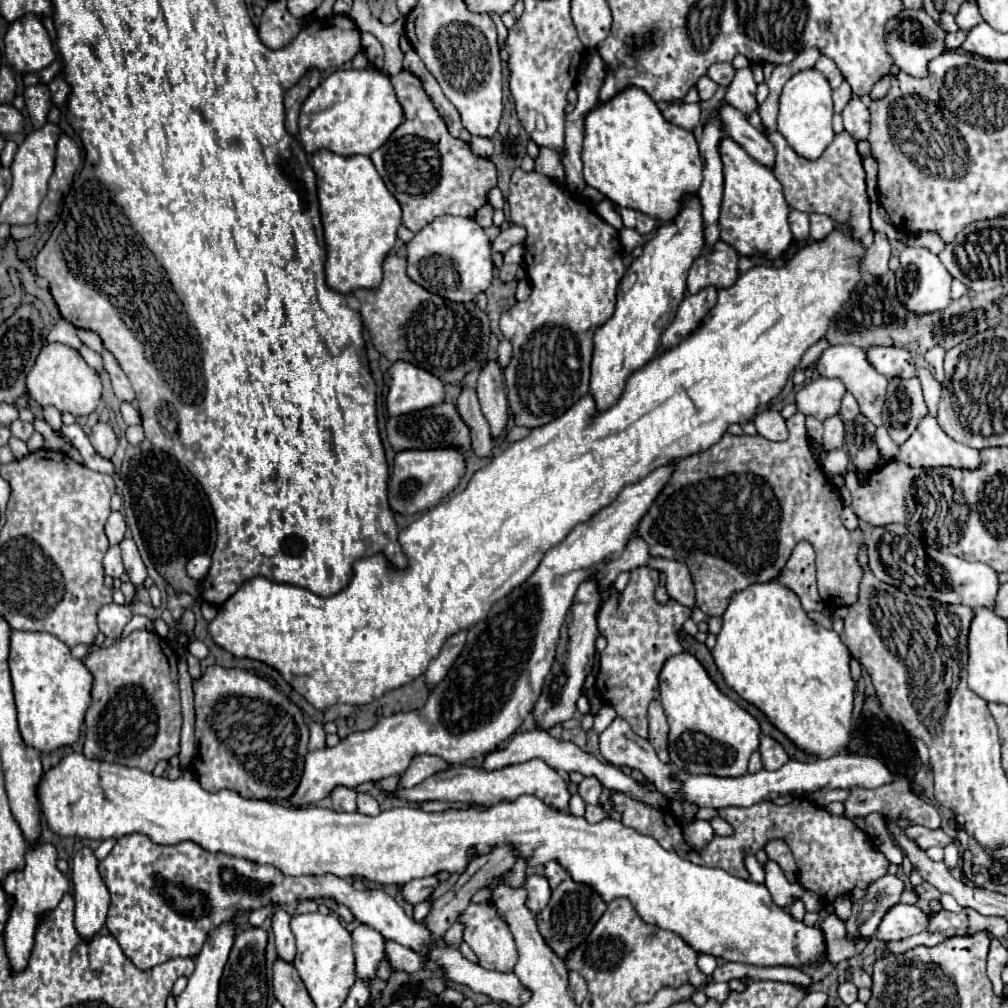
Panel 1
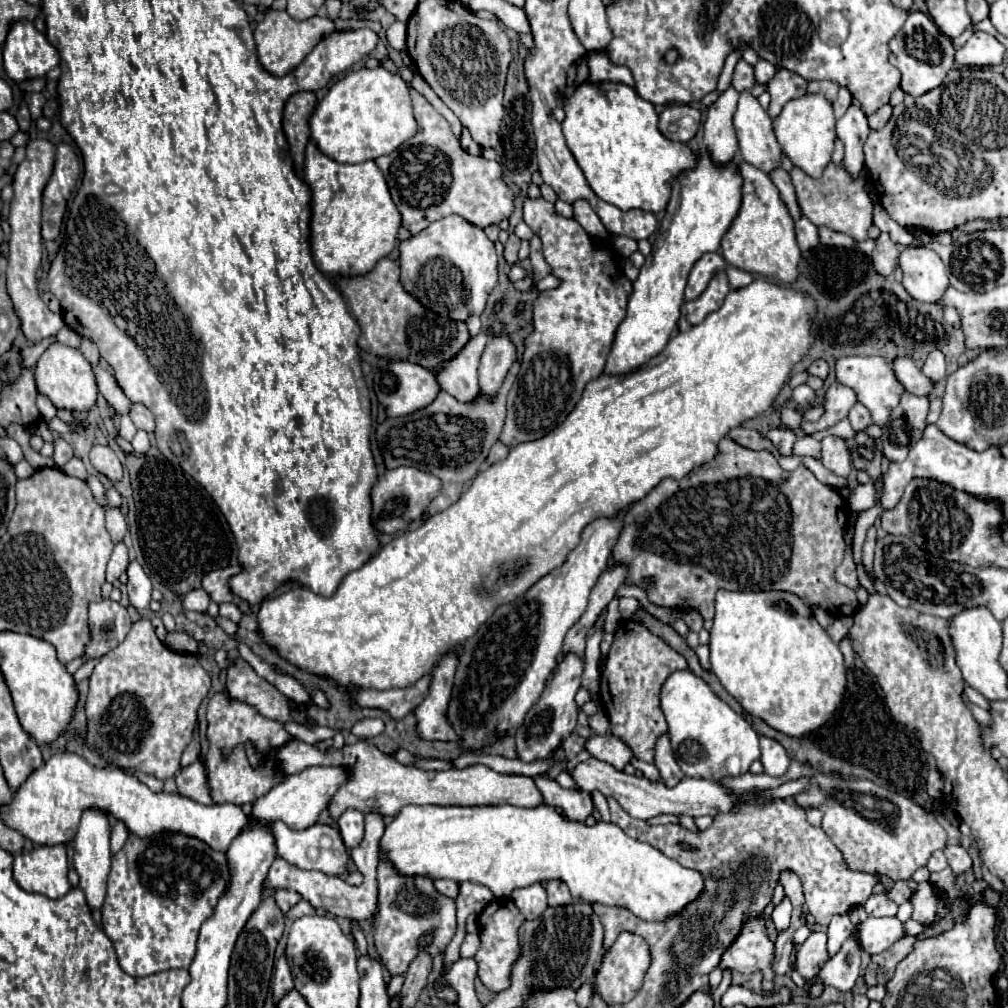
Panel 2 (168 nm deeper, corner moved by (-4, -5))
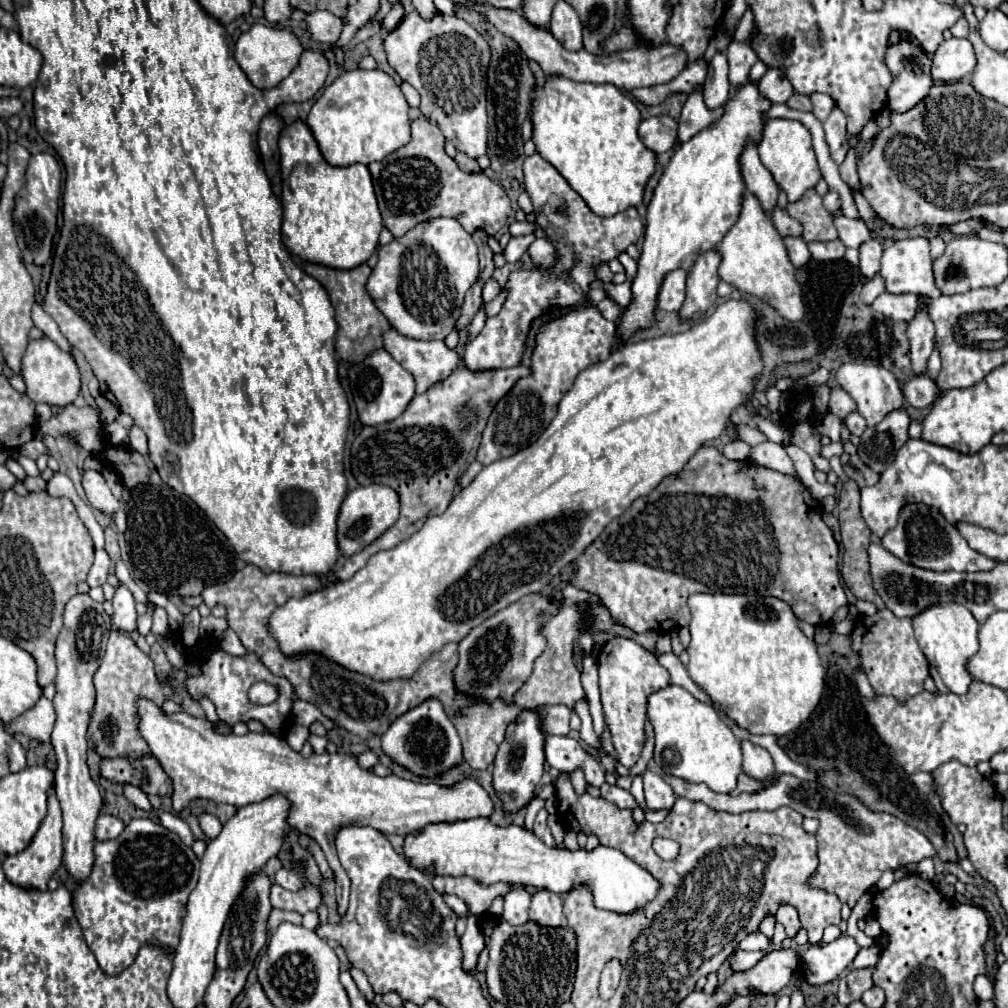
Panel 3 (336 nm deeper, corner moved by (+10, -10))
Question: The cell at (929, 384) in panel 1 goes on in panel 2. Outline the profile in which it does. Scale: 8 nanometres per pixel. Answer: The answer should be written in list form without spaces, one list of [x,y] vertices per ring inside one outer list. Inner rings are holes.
[[[935,349],[935,351],[931,351],[931,353],[927,355],[927,361],[925,361],[925,365],[923,365],[923,373],[925,373],[929,379],[933,379],[935,383],[945,377],[945,355],[943,355],[939,349]]]

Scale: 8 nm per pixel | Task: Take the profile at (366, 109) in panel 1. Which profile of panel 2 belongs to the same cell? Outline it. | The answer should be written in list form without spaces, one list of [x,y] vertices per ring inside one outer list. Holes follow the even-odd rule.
[[[381,65],[375,69],[363,67],[359,71],[349,71],[347,77],[339,79],[329,89],[329,93],[323,97],[323,101],[317,105],[311,117],[311,139],[327,157],[339,163],[363,163],[369,159],[377,159],[381,155],[389,155],[403,141],[411,139],[415,133],[417,133],[417,121],[413,117],[409,85],[397,73],[391,73]]]

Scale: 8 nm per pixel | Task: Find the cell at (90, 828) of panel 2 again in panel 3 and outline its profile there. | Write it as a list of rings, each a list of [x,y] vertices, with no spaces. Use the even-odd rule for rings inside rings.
[[[89,594],[73,596],[65,606],[63,630],[57,638],[57,694],[53,698],[57,710],[57,722],[53,730],[53,748],[57,754],[55,770],[55,794],[63,810],[63,866],[71,878],[81,884],[85,882],[95,864],[95,822],[101,808],[101,794],[97,784],[91,780],[87,768],[87,740],[85,732],[89,726],[89,712],[95,702],[93,674],[99,668],[107,638],[111,632],[111,616],[103,610],[103,604],[95,602]]]

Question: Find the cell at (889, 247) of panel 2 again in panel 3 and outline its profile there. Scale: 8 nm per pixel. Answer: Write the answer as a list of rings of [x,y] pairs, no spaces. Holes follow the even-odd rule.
[[[871,238],[869,242],[861,244],[859,248],[859,256],[861,256],[861,264],[859,270],[865,278],[873,278],[879,272],[881,266],[881,254],[883,254],[883,246],[879,240]]]

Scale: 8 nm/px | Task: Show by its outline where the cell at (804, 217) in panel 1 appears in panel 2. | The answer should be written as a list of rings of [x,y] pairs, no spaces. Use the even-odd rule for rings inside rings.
[[[801,217],[799,221],[795,221],[795,233],[797,233],[797,241],[799,241],[801,251],[809,251],[819,245],[817,227],[807,217]]]

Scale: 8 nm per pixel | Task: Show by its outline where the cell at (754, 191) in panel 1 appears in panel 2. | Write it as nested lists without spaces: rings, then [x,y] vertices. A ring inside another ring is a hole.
[[[739,163],[739,169],[745,179],[743,203],[739,215],[735,217],[733,225],[721,241],[721,255],[729,265],[741,271],[759,273],[779,283],[795,283],[799,277],[797,265],[801,261],[801,251],[795,241],[793,219],[767,173],[759,171],[757,167],[751,167],[749,163]]]

